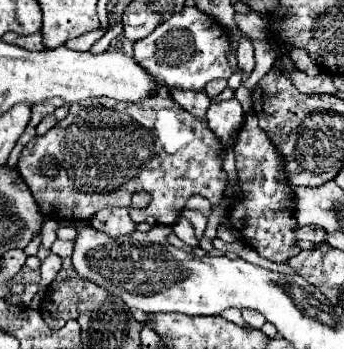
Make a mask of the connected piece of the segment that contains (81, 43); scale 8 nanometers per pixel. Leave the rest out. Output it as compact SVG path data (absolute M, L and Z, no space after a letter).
M95 29L95 31L91 31L91 33L87 33L87 35L81 35L81 37L75 37L75 39L67 41L65 45L67 45L69 49L75 49L75 51L89 51L91 45L101 39L103 33L105 33L103 29Z

